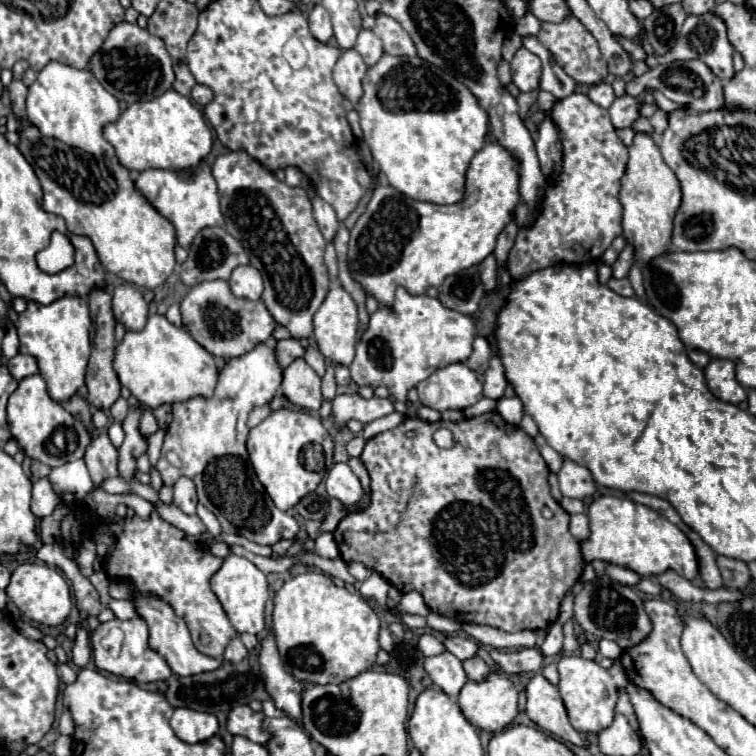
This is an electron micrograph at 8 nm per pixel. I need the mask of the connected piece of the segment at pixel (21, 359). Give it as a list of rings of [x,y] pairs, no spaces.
[[[16,354],[14,358],[10,358],[10,360],[6,362],[6,366],[8,366],[10,374],[12,374],[16,380],[22,380],[22,378],[32,376],[32,374],[38,372],[36,360],[34,360],[32,356],[28,356],[28,354]]]

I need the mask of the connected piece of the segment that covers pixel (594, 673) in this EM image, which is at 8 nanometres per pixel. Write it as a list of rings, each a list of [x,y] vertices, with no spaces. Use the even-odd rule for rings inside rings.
[[[576,654],[562,656],[562,660],[558,662],[558,674],[560,674],[558,690],[564,700],[572,726],[580,732],[596,732],[596,734],[608,728],[614,720],[616,700],[620,692],[626,690],[626,684],[628,684],[628,678],[621,662],[615,661],[610,668],[602,668],[598,662],[584,660],[582,656],[576,656]]]

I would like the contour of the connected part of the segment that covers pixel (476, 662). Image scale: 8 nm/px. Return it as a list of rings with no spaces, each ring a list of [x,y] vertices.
[[[472,658],[472,660],[466,660],[464,662],[464,670],[468,674],[468,678],[472,682],[482,682],[484,678],[488,678],[490,674],[490,668],[486,666],[486,662],[482,658]]]

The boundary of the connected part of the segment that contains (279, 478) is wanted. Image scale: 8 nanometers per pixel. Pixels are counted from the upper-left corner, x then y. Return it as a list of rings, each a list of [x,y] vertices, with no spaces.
[[[286,408],[272,412],[264,422],[260,422],[256,428],[250,430],[250,436],[248,436],[250,462],[254,466],[254,472],[260,484],[266,488],[268,496],[274,500],[274,504],[280,510],[294,508],[306,494],[314,492],[316,486],[332,468],[330,448],[326,450],[326,468],[320,472],[306,470],[300,460],[300,452],[306,444],[322,444],[326,438],[328,438],[328,432],[322,426],[318,416],[298,412],[298,410],[286,410]]]

